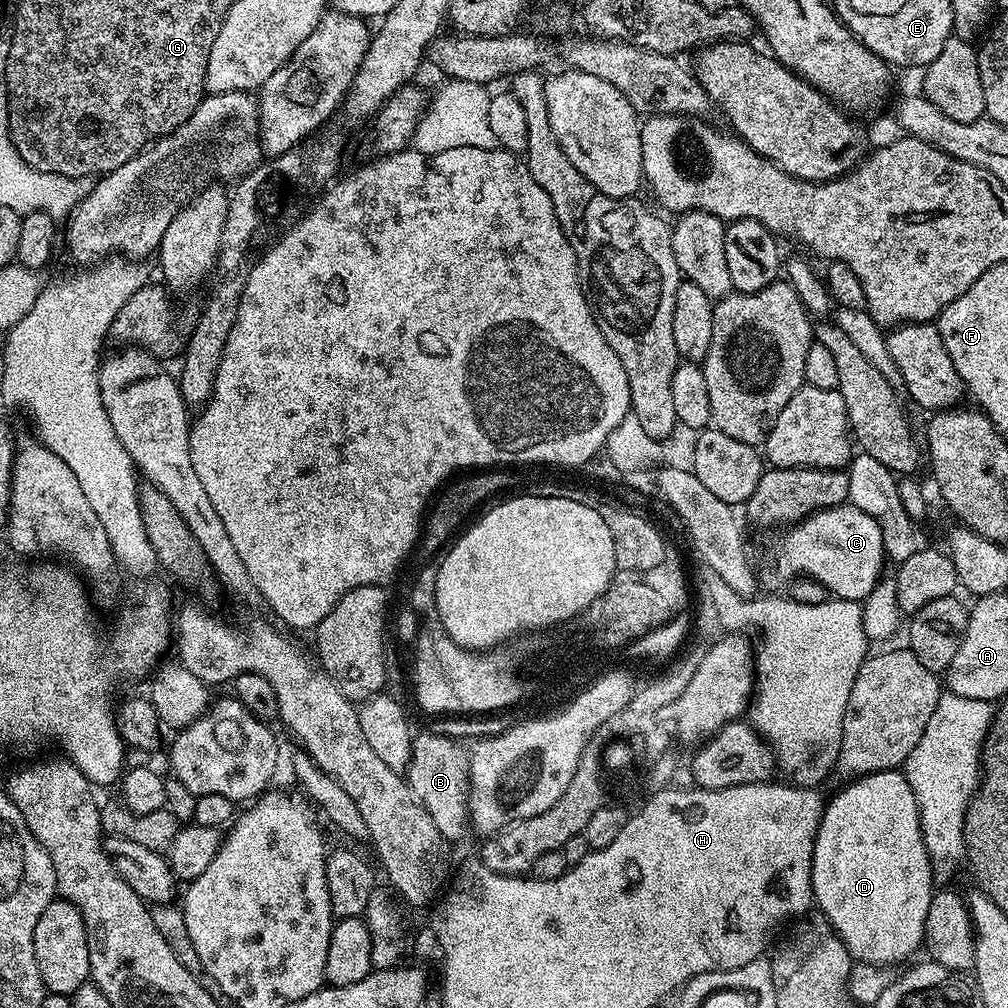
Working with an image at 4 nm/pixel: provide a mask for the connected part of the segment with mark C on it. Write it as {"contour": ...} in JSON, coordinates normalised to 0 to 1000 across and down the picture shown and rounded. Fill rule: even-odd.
{"contour":[[[838,498],[830,504],[816,504],[767,532],[766,571],[770,575],[803,571],[830,595],[857,597],[864,587],[866,590],[870,586],[878,570],[875,526],[866,512],[846,500]]]}

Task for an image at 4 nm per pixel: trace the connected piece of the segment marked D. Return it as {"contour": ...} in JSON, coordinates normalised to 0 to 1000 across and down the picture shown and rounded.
{"contour":[[[896,765],[868,766],[862,770],[850,770],[844,776],[838,777],[834,786],[829,786],[817,799],[817,807],[813,813],[813,822],[808,835],[808,847],[806,848],[806,888],[809,900],[825,917],[825,921],[831,927],[831,931],[837,936],[837,942],[842,949],[849,954],[863,954],[870,958],[889,958],[892,952],[897,952],[910,939],[917,936],[917,920],[919,919],[919,903],[923,903],[925,886],[927,884],[927,866],[925,853],[921,850],[921,844],[917,838],[917,828],[913,818],[913,801],[907,792],[907,784]]]}

